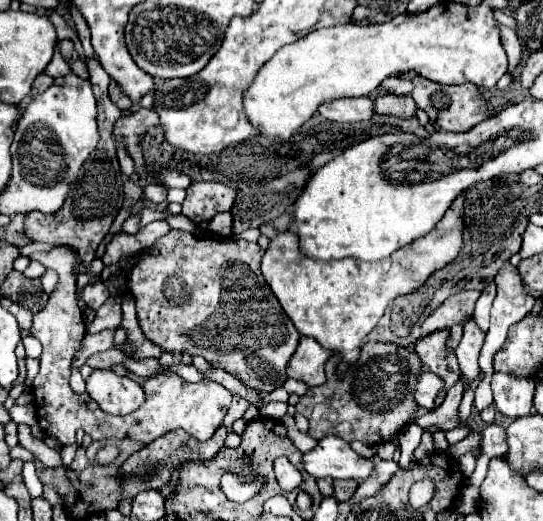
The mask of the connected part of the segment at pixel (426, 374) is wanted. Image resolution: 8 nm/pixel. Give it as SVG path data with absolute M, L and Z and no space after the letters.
M423 370L421 376L419 376L419 380L417 380L417 388L415 388L417 406L431 410L437 392L439 392L441 386L443 386L441 382L443 382L443 380L437 380L437 376L433 376L433 372Z

